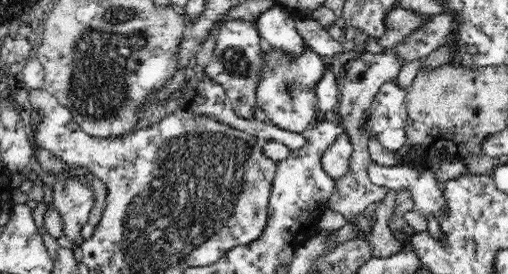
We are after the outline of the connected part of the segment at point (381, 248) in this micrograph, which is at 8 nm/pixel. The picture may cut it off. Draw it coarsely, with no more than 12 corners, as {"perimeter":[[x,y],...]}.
{"perimeter":[[389,189],[376,208],[375,223],[367,238],[371,256],[388,258],[400,252],[388,227],[396,206],[395,190]]}

